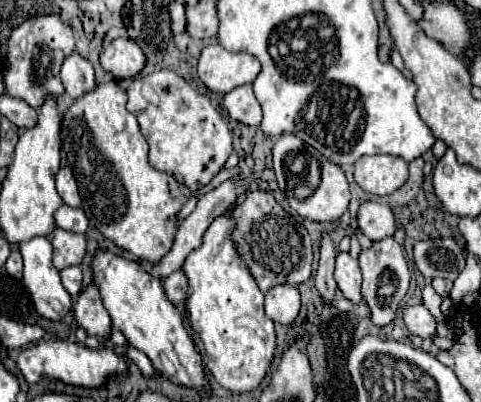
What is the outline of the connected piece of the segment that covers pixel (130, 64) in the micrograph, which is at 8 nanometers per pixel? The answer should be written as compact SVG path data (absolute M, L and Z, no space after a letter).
M120 37L104 45L100 53L100 63L104 71L110 71L116 79L130 79L140 75L146 65L146 55L136 41Z

